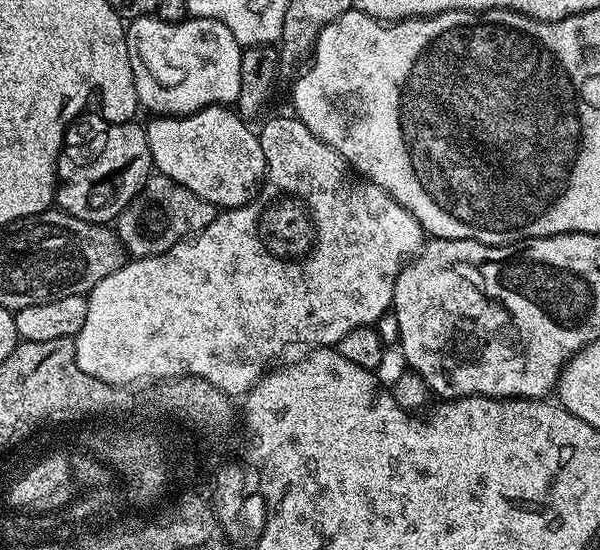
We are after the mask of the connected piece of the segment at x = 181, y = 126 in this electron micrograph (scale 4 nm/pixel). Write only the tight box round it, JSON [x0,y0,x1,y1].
[145,106,266,209]

